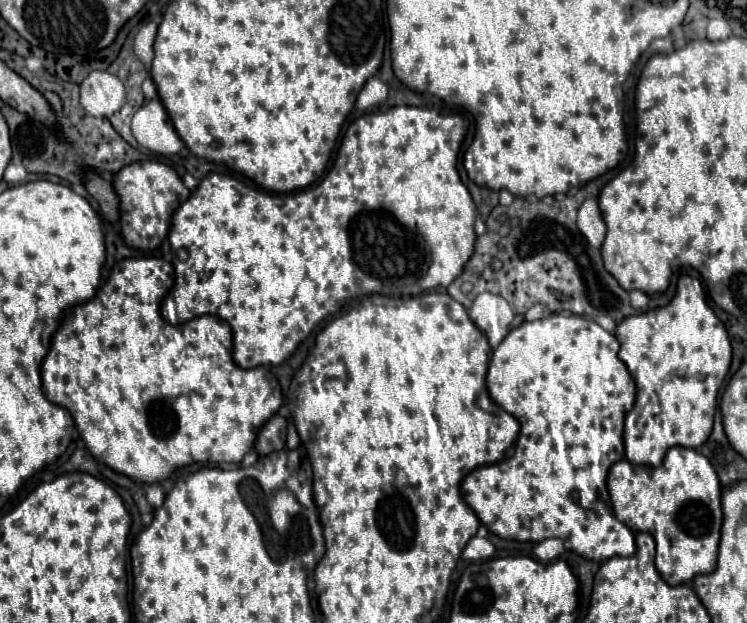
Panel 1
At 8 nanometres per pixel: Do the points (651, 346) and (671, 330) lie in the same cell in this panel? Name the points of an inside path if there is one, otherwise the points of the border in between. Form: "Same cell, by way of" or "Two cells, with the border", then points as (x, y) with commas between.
Same cell, by way of (659, 336)

